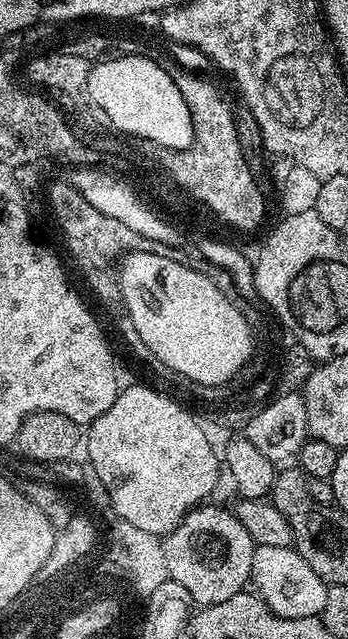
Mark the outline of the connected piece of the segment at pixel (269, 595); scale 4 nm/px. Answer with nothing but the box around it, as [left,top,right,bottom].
[250,546,329,620]

